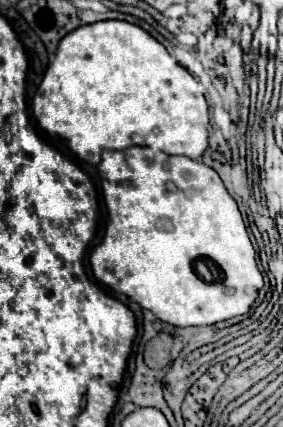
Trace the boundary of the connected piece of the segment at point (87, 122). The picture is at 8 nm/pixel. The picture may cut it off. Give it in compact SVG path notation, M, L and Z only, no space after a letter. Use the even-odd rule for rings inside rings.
M101 20L61 38L57 54L35 92L33 116L49 136L65 140L65 144L89 164L99 164L105 150L125 150L135 144L199 160L207 150L209 128L209 106L203 92L203 84L147 30L125 20Z

